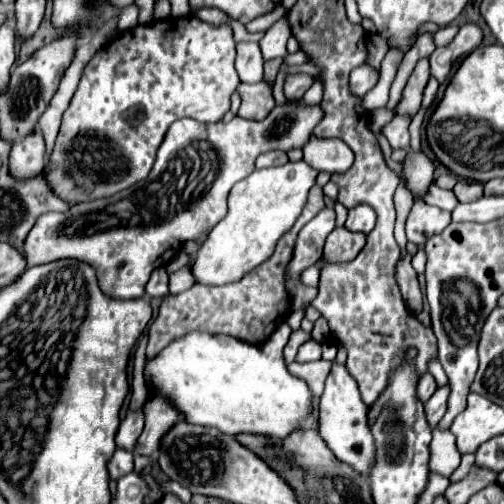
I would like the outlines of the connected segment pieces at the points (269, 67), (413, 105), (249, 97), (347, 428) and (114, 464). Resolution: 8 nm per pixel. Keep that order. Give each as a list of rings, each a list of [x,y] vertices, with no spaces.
[[[279,58],[264,63],[264,80],[271,86],[273,86],[276,81],[276,75],[282,63],[283,61]]]
[[[423,58],[423,60],[417,62],[413,74],[411,74],[409,80],[407,80],[407,86],[405,86],[405,90],[403,90],[403,98],[401,98],[401,102],[397,104],[397,114],[401,114],[401,116],[411,116],[411,118],[413,118],[413,116],[419,112],[419,108],[421,108],[421,98],[423,98],[423,88],[425,88],[425,84],[427,84],[429,76],[431,76],[431,74],[429,74],[429,60]]]
[[[263,80],[257,84],[239,84],[237,90],[243,98],[237,114],[245,120],[263,120],[275,106],[271,88]]]
[[[331,362],[331,372],[325,382],[325,392],[319,402],[319,436],[327,442],[327,446],[333,450],[339,460],[353,466],[363,476],[369,474],[371,462],[375,462],[375,448],[373,448],[373,436],[367,426],[367,406],[363,404],[359,396],[359,388],[355,380],[351,380],[351,374],[347,372],[345,364]]]
[[[117,448],[113,458],[111,458],[111,462],[109,462],[109,476],[111,476],[111,480],[117,482],[119,476],[125,476],[129,472],[133,472],[133,454]]]

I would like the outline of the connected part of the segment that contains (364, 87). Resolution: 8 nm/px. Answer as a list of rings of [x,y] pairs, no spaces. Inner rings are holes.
[[[359,66],[351,72],[351,92],[357,96],[365,96],[379,80],[379,70],[371,66]]]

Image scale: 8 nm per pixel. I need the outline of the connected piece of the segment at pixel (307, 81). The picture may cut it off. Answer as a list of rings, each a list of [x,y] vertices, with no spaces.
[[[291,74],[291,76],[285,78],[283,94],[285,94],[287,100],[299,100],[309,90],[311,84],[313,84],[311,76],[307,76],[307,74]]]

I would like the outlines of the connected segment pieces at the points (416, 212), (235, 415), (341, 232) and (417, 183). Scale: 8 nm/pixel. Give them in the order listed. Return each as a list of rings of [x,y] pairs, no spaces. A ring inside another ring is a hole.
[[[415,200],[407,224],[405,224],[405,232],[407,232],[407,240],[413,244],[425,244],[431,236],[443,232],[443,228],[447,228],[447,224],[451,224],[451,214],[443,212],[441,208],[429,206],[423,200]]]
[[[281,324],[271,338],[263,346],[253,346],[231,336],[215,336],[205,332],[191,332],[181,340],[175,340],[165,350],[157,354],[157,358],[147,360],[145,364],[145,380],[149,388],[155,388],[159,394],[167,396],[187,418],[191,424],[211,426],[221,430],[223,434],[239,436],[239,434],[259,434],[271,438],[287,438],[291,432],[305,428],[305,422],[313,414],[313,396],[307,388],[305,380],[299,380],[287,370],[283,348],[289,340],[291,326]]]
[[[335,228],[327,240],[321,254],[321,262],[343,264],[355,260],[359,250],[365,244],[365,236],[359,232],[349,232],[347,228]]]
[[[409,152],[409,156],[405,158],[403,166],[405,166],[403,178],[407,180],[407,188],[415,194],[415,198],[423,196],[427,192],[429,184],[433,182],[435,168],[433,168],[431,160],[423,152],[419,152],[419,154]]]

